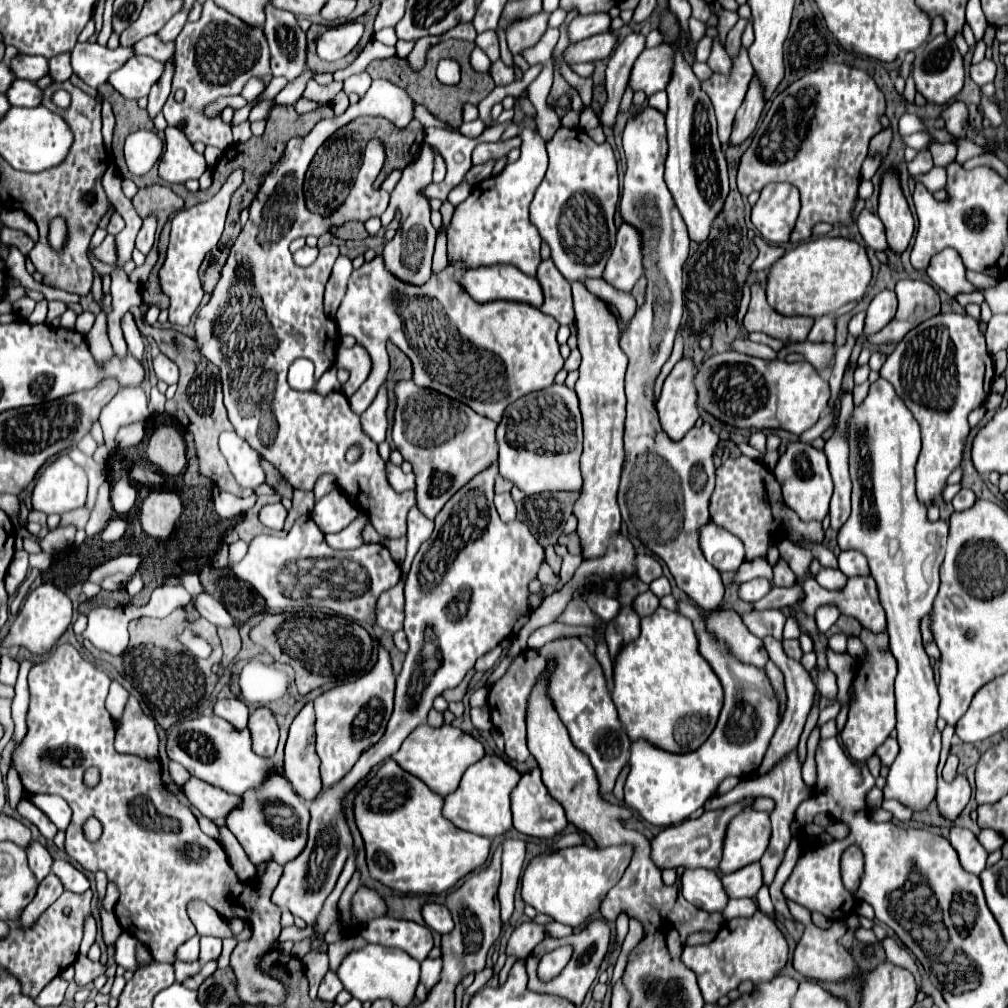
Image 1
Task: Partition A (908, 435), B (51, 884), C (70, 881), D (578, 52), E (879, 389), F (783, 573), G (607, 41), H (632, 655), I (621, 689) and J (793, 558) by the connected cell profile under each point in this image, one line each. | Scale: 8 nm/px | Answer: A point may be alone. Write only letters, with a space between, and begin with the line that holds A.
A E
B
C
D G
F
H I
J

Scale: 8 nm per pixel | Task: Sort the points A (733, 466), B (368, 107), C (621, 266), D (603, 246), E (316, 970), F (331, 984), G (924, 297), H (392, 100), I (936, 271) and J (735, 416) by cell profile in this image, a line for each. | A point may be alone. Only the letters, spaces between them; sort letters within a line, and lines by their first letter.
A
B H
C
D
E
F
G
I
J

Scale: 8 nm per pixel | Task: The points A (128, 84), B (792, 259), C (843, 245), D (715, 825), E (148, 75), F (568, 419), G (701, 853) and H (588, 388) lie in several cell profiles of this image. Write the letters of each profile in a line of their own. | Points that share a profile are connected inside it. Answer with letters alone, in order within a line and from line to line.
A E
B C
D G
F
H

